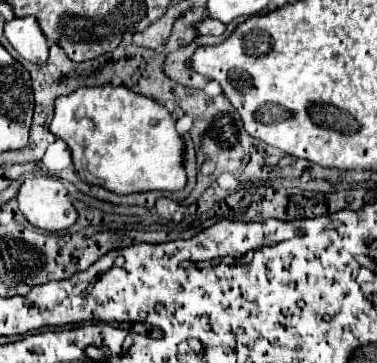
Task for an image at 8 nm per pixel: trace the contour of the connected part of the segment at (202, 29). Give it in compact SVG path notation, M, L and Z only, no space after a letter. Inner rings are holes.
M206 17L204 21L196 23L194 29L196 29L198 35L222 35L226 31L226 25L222 21L216 21L212 17Z

